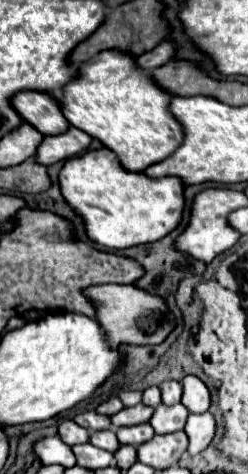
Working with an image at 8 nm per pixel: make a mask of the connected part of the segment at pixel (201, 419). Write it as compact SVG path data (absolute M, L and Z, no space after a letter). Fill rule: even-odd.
M203 412L203 414L191 414L187 418L187 426L185 426L185 432L189 436L189 454L195 456L199 452L203 452L213 436L215 436L215 418L209 414L209 412Z

